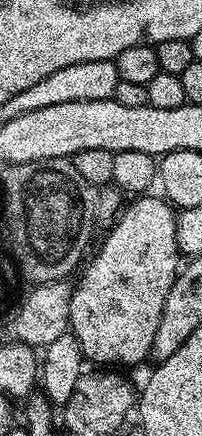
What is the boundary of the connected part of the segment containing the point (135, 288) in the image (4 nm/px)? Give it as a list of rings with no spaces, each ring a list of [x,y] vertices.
[[[148,193],[133,198],[129,202],[132,204],[121,210],[107,228],[108,236],[101,241],[96,256],[83,264],[80,280],[75,280],[68,325],[85,360],[117,363],[117,368],[126,369],[152,354],[166,297],[170,297],[170,289],[182,267],[176,240],[177,212],[167,199],[154,196]]]

